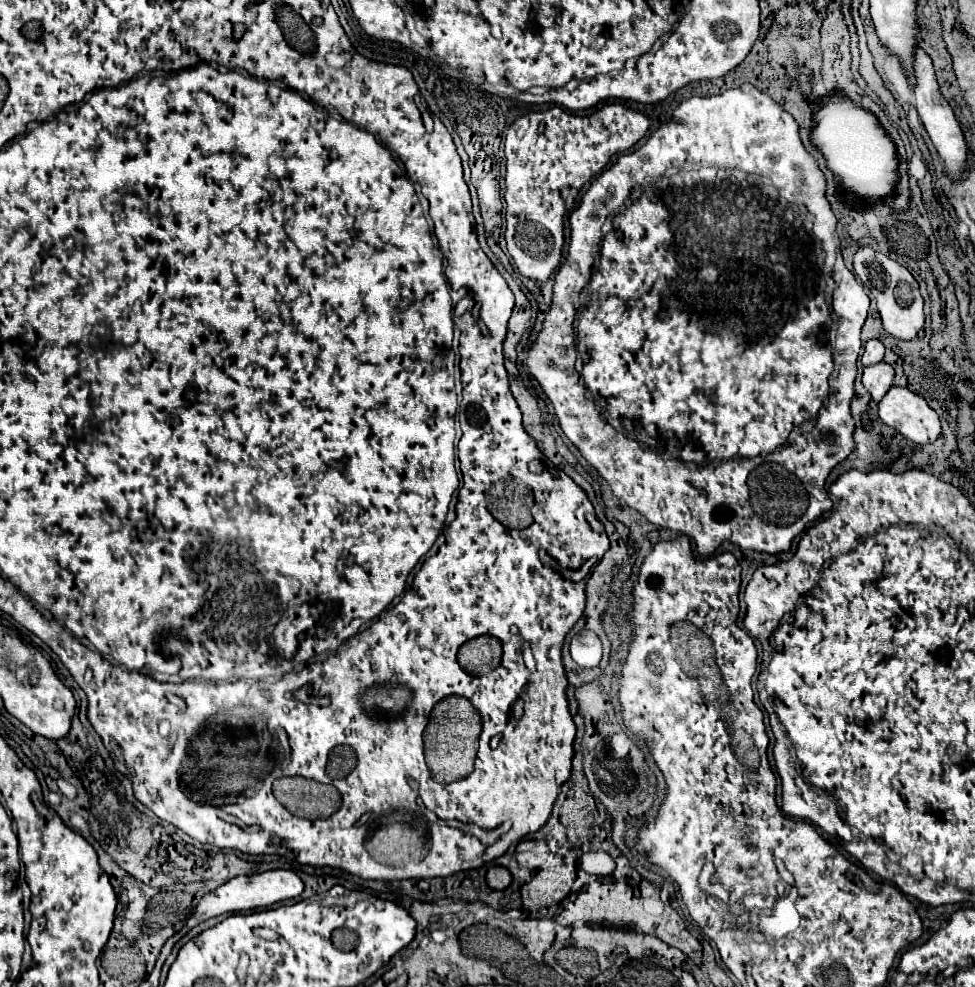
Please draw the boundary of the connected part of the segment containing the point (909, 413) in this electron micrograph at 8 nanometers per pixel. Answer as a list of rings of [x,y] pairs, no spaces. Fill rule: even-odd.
[[[892,386],[878,402],[878,416],[916,444],[930,444],[940,436],[938,414],[908,388]]]

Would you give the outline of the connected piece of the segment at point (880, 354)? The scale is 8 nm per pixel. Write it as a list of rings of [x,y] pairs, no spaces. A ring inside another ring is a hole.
[[[868,340],[864,346],[864,354],[860,358],[862,366],[874,366],[878,362],[882,362],[884,358],[884,346],[880,340]]]

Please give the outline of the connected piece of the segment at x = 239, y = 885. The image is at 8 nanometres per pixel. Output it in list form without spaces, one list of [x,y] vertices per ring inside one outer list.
[[[268,870],[262,874],[252,874],[252,876],[236,876],[230,882],[222,884],[218,890],[206,894],[200,904],[194,910],[194,916],[204,922],[208,918],[226,914],[226,912],[238,912],[238,910],[248,910],[248,908],[262,908],[262,906],[272,906],[274,902],[286,900],[286,898],[296,898],[304,890],[304,882],[300,876],[296,876],[292,870]]]

